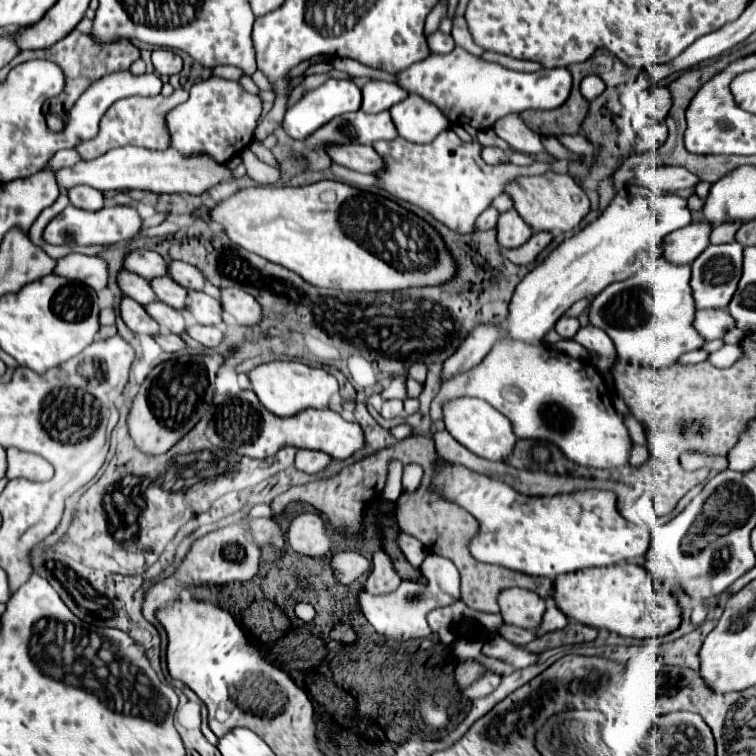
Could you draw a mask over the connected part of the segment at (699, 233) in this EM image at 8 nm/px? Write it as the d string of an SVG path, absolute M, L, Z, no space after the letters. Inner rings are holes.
M693 222L665 238L665 258L673 264L691 264L707 246L713 226L709 222Z

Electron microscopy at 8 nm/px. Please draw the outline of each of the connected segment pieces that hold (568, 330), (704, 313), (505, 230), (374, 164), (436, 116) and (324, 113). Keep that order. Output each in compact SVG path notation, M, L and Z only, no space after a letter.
M561 318L557 324L555 324L555 330L557 330L557 334L561 336L561 338L573 338L575 336L575 332L579 330L579 322L577 322L577 318Z
M697 310L693 326L705 342L711 342L723 338L727 330L735 328L735 320L727 310Z
M511 208L499 214L497 222L497 242L503 248L519 248L531 238L531 228L523 222L523 218Z
M331 146L325 152L333 162L357 172L377 174L383 168L383 160L371 146Z
M409 94L403 102L391 106L391 118L399 130L399 136L417 144L427 144L439 132L449 128L449 120L443 112L417 94Z
M327 80L323 86L307 92L293 108L287 110L285 120L283 120L283 128L291 138L299 138L305 140L309 134L313 134L317 128L321 128L323 124L327 124L329 120L333 120L339 114L345 112L355 112L361 108L361 90L355 86L353 80Z

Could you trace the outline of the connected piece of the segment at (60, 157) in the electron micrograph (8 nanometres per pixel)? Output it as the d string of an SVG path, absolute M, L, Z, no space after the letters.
M61 150L55 154L55 158L49 160L47 168L59 170L61 166L75 166L75 162L81 162L81 156L75 150Z

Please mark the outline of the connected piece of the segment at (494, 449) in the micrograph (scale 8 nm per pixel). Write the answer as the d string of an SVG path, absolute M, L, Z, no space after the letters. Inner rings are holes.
M455 398L455 402L447 402L447 406L443 406L443 422L447 432L457 442L461 442L467 450L487 460L507 462L517 442L511 422L503 418L503 414L499 414L493 406L487 406L487 402L483 402L481 398Z

